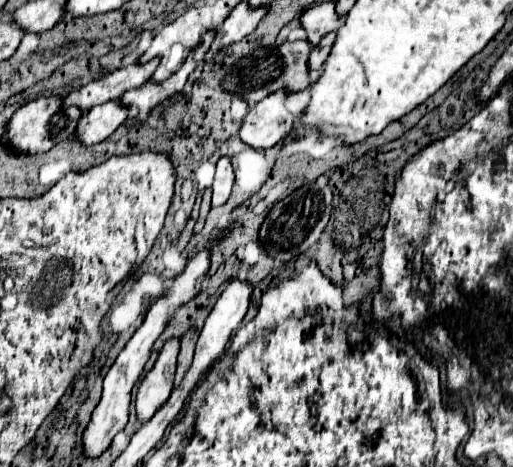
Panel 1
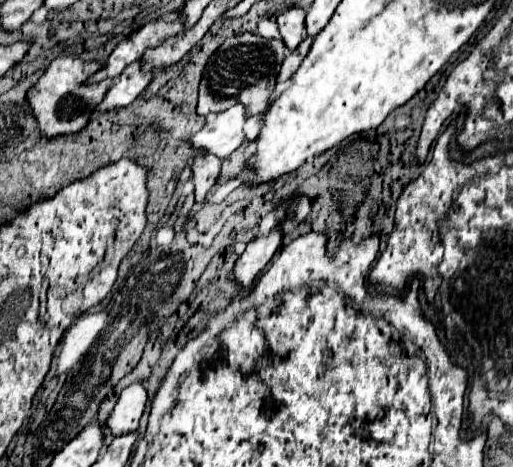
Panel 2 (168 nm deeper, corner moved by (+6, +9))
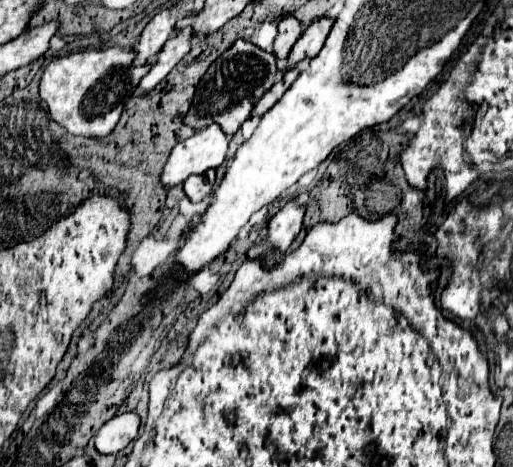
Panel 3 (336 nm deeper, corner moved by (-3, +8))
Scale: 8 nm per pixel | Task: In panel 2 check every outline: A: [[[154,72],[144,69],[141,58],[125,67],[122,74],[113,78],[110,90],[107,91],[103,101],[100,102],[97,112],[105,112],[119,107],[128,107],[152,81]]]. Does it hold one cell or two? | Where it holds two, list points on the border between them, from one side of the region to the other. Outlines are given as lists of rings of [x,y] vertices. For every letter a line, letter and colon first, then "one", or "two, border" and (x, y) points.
A: one

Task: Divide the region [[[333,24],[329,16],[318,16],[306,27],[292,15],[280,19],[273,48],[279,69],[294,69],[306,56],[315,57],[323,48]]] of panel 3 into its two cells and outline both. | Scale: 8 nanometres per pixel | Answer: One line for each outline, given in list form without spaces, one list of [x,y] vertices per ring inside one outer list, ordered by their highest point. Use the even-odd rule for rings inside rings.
[[[292,15],[284,16],[278,22],[277,37],[273,48],[273,53],[277,58],[277,63],[281,71],[285,70],[286,63],[288,63],[288,54],[291,53],[291,49],[297,43],[297,40],[302,36],[304,32],[304,26],[298,18],[294,18]]]
[[[318,16],[309,26],[304,27],[302,36],[288,54],[285,69],[294,69],[295,65],[307,57],[313,58],[321,51],[325,39],[333,27],[334,20],[329,16]]]

